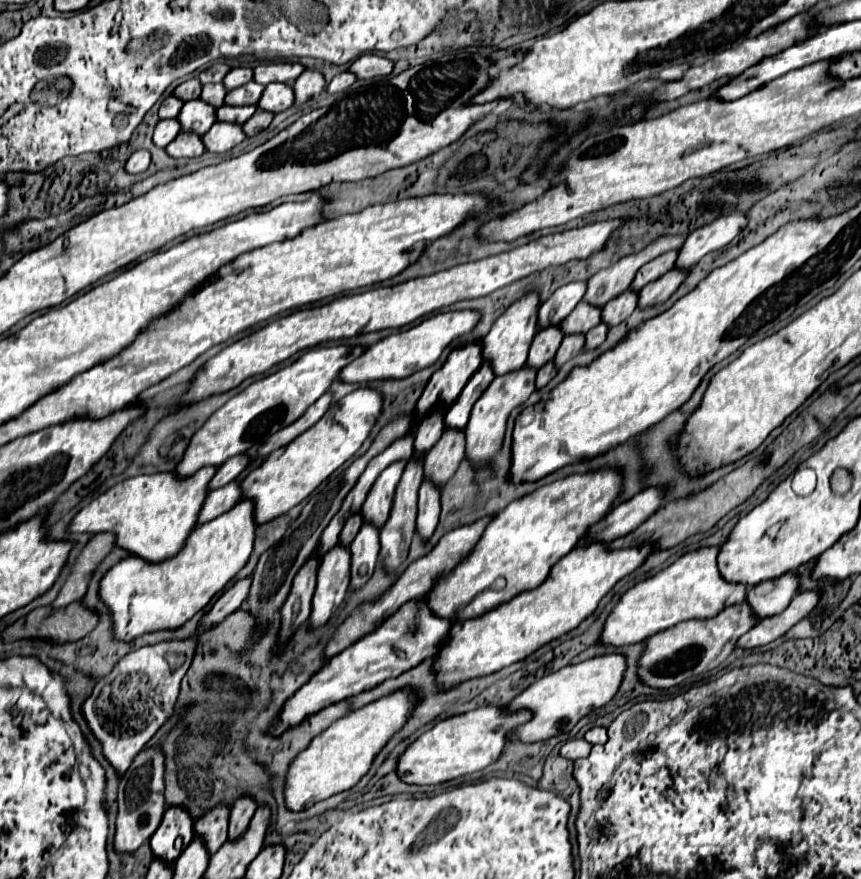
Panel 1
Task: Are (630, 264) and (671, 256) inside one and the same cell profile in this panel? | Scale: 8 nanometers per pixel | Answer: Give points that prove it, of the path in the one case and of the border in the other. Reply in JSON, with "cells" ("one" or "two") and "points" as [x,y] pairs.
{"cells":"two","points":[[631,286],[636,273],[646,263],[659,257],[662,253],[676,249],[679,250]]}

